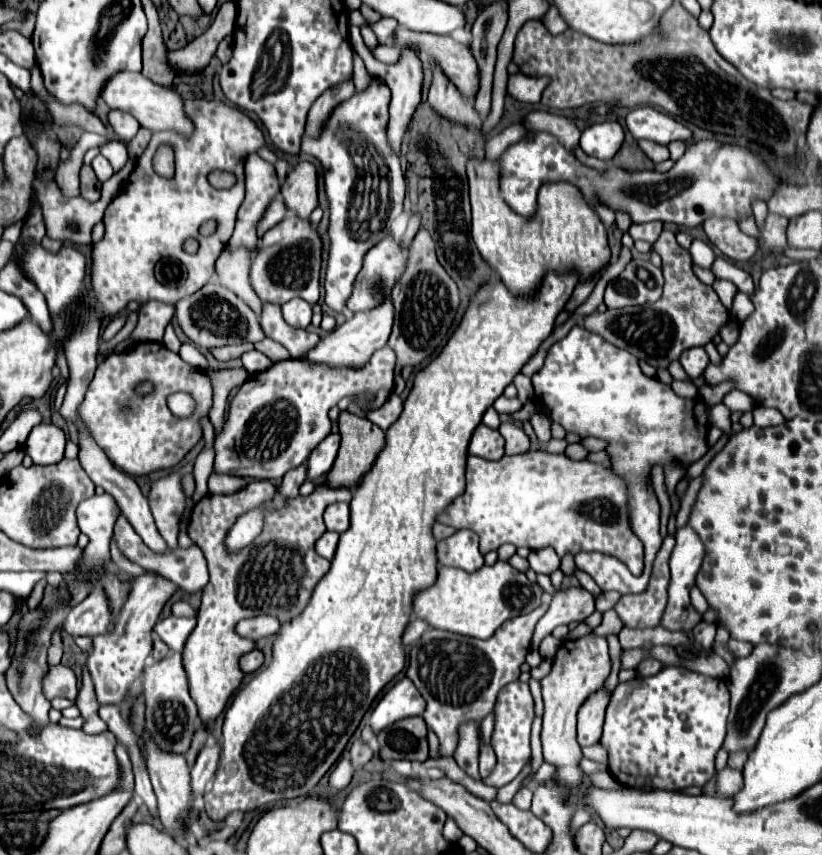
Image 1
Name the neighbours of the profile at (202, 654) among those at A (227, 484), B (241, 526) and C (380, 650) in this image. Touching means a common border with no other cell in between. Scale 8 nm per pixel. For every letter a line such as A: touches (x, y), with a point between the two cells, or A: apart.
A: touches (230, 493)
B: touches (253, 538)
C: touches (310, 597)

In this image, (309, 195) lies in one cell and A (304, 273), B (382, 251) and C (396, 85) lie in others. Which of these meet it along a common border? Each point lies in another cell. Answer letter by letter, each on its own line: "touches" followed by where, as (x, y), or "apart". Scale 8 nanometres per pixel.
A: touches (297, 215)
B: apart
C: apart

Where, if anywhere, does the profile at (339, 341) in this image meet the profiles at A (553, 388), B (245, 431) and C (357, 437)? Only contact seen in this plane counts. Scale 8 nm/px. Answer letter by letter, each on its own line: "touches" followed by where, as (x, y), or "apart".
A: apart
B: touches (344, 365)
C: apart

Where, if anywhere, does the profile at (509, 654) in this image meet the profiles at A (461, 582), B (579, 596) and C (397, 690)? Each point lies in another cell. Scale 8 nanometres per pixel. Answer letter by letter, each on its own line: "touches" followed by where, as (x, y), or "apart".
A: touches (495, 630)
B: touches (537, 624)
C: touches (419, 693)

